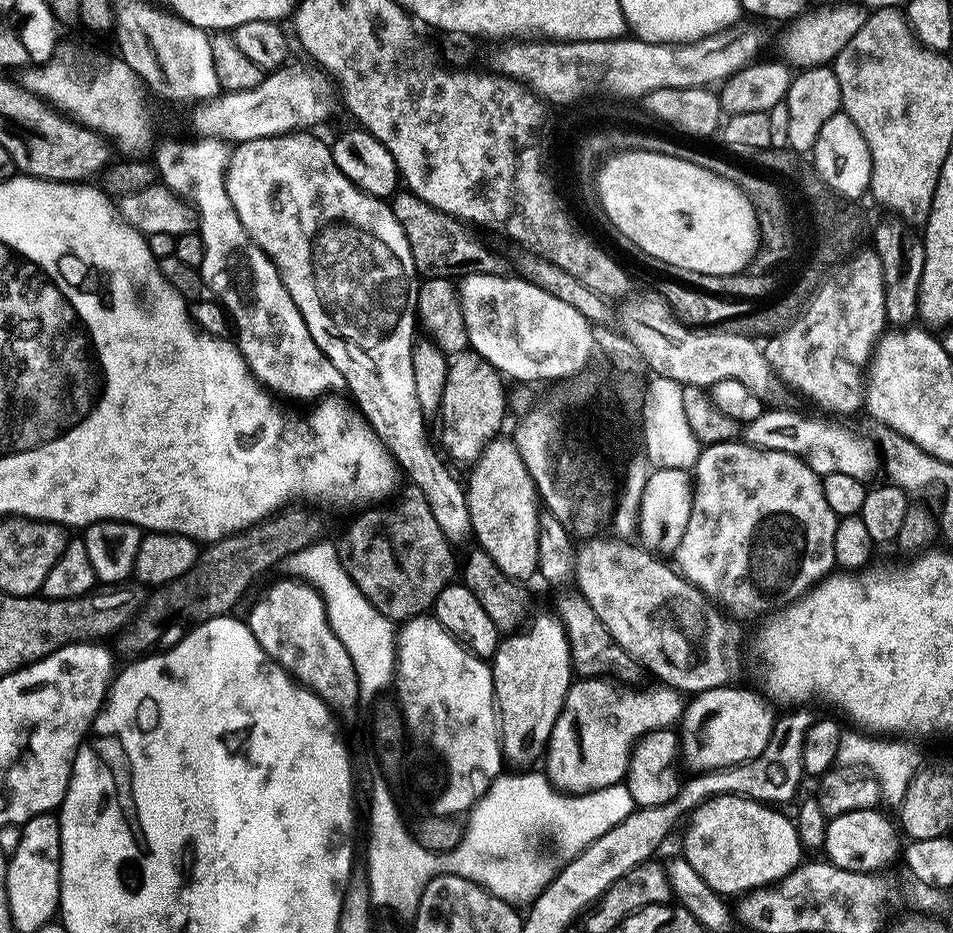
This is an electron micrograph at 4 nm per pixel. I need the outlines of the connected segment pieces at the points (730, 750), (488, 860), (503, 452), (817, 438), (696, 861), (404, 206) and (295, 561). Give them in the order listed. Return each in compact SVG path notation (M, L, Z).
M725 686L695 693L693 704L689 703L682 717L684 724L684 752L690 763L698 770L715 770L718 768L735 769L737 766L747 765L762 756L772 740L774 715L764 705L760 696L747 692L744 688Z
M501 774L493 780L488 792L481 800L477 800L466 820L464 836L461 838L457 851L438 853L429 852L424 856L424 864L420 864L420 876L424 872L430 872L433 876L447 874L461 876L475 884L481 884L492 895L501 897L509 902L516 902L519 896L535 898L540 895L550 879L548 864L540 856L528 853L528 832L540 828L545 824L550 835L556 839L556 844L567 854L575 854L589 848L594 841L602 838L604 834L620 822L625 820L634 810L630 790L627 783L611 784L605 788L599 788L597 792L582 792L569 794L552 787L547 775L540 776L507 776Z
M493 437L485 445L473 463L472 473L466 480L464 497L468 503L468 513L472 523L471 535L476 536L479 547L502 570L517 582L524 582L527 576L536 576L538 562L538 538L542 500L538 495L537 481L530 474L520 451L513 439Z
M787 407L766 410L742 428L743 443L766 450L782 450L794 454L807 462L810 470L823 478L834 474L850 474L854 478L867 481L872 472L872 458L862 441L851 436L842 428L826 424L820 420L803 420L796 412L788 412Z
M717 794L705 800L699 808L691 813L687 821L688 833L684 836L683 859L694 866L694 870L715 892L725 898L739 897L741 894L764 890L777 882L784 881L795 868L802 863L802 845L795 823L783 816L783 811L762 804L759 800L749 800L746 796L735 794Z
M404 190L395 197L394 211L410 246L414 267L421 277L460 278L467 273L502 276L509 271L507 262L482 237L475 236L472 233L475 231L465 221L422 202L422 198L411 192Z
M317 542L289 556L286 568L292 571L289 573L293 577L303 580L305 584L311 584L320 593L320 597L324 599L324 609L328 612L328 625L334 630L338 642L346 646L346 654L350 654L354 662L354 670L360 683L360 700L375 701L381 695L379 692L391 680L393 683L397 675L398 632L393 621L387 620L364 597L362 590L354 586L350 574L346 574L342 566L337 545L324 543Z

